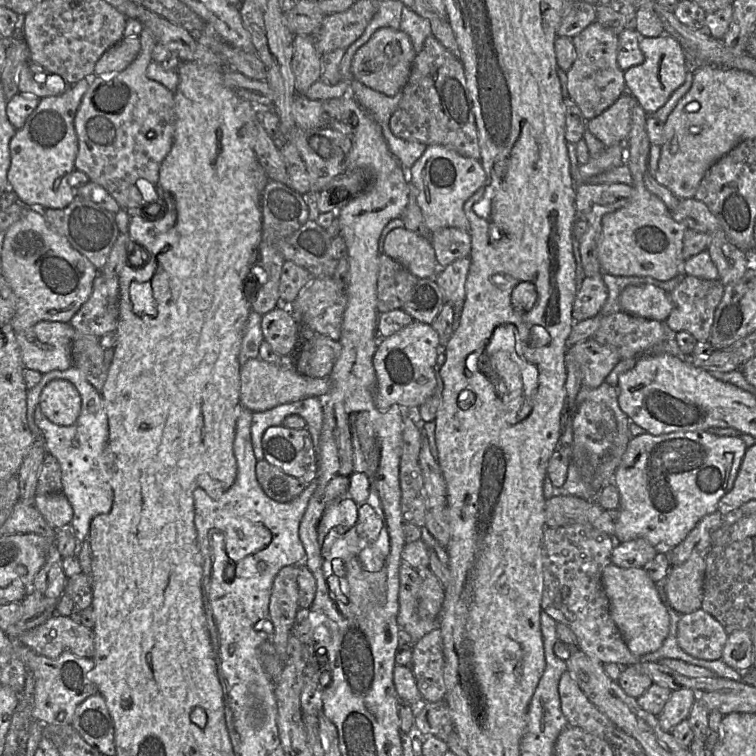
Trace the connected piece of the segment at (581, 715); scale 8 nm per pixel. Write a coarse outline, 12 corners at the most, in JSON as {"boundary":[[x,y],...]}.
{"boundary":[[567,670],[559,681],[568,724],[606,739],[613,722]]}

